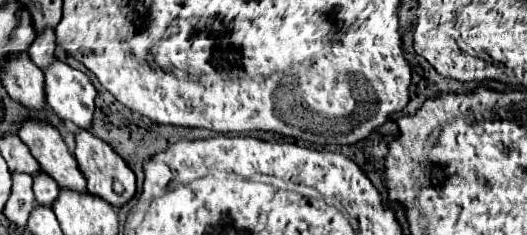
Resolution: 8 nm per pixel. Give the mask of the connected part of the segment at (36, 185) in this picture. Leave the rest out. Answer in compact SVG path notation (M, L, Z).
M39 172L33 176L33 192L35 192L35 198L39 204L45 204L45 206L51 206L53 200L57 198L57 182L45 174L45 172Z

